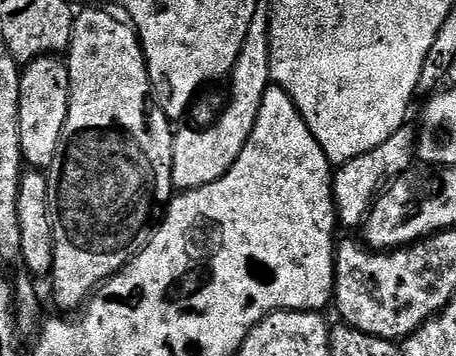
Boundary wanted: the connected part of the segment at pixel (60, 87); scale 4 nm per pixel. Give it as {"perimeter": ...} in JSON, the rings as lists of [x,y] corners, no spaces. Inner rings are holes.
{"perimeter":[[[42,56],[22,69],[19,77],[19,137],[23,162],[31,170],[49,170],[57,158],[61,130],[69,114],[71,83],[62,59]]]}

